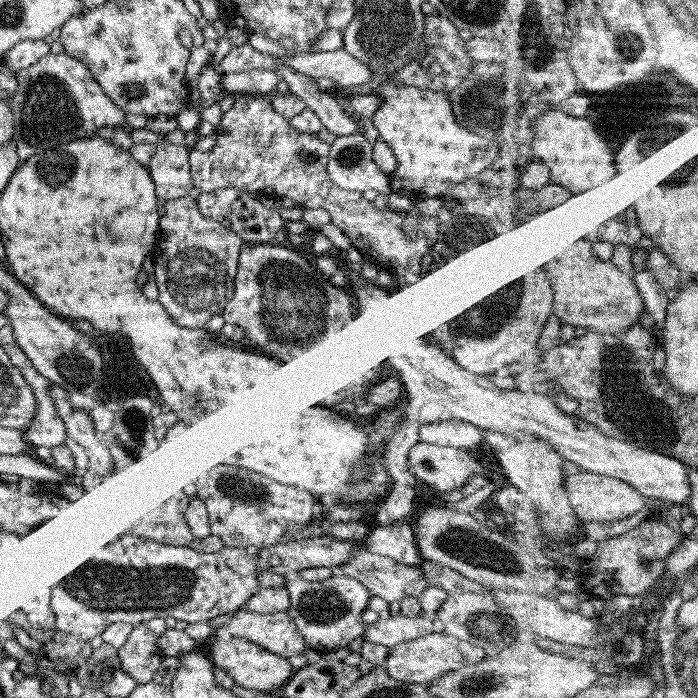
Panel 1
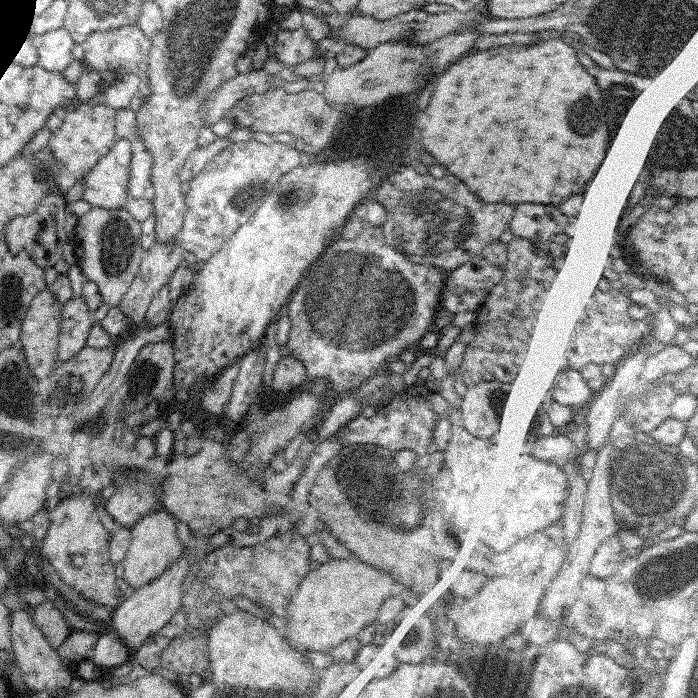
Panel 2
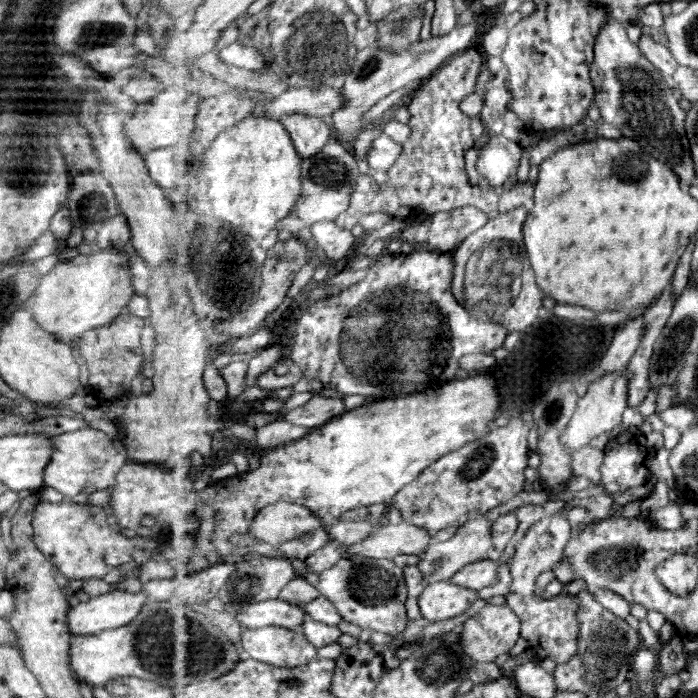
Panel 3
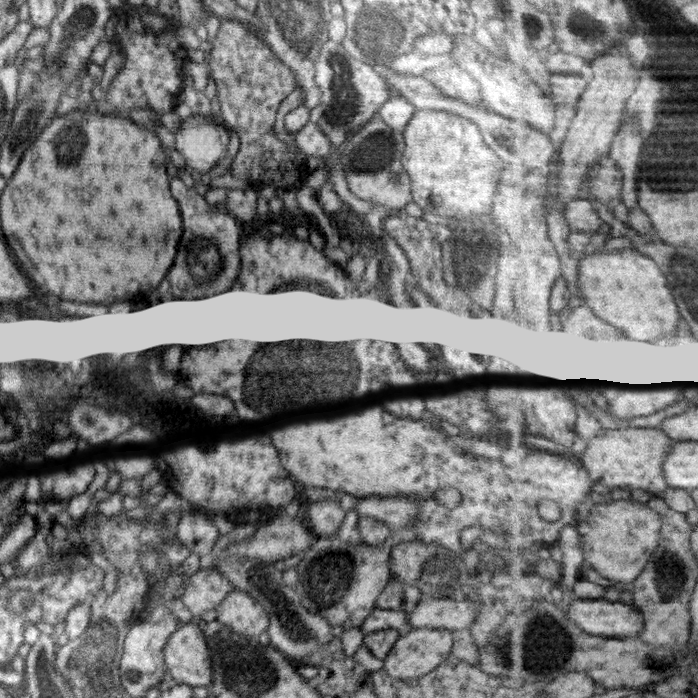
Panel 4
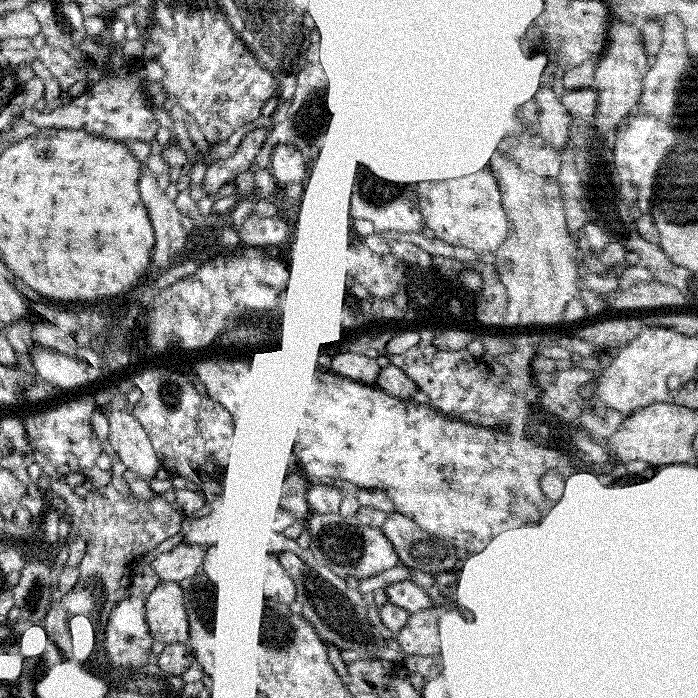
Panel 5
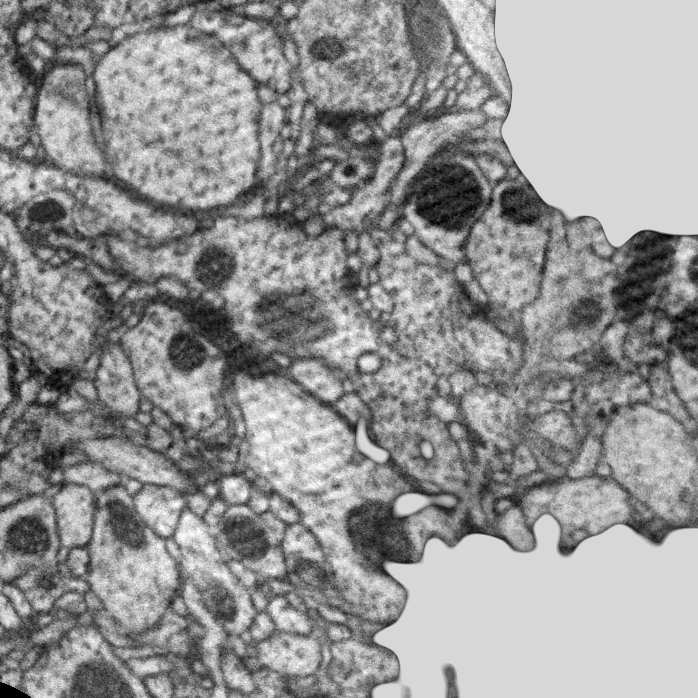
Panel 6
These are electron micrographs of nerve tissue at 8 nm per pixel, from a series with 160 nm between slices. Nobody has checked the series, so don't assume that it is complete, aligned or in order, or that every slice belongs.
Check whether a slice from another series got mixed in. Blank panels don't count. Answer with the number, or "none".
none

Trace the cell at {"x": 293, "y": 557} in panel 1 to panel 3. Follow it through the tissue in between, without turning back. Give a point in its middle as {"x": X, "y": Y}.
{"x": 620, "y": 553}

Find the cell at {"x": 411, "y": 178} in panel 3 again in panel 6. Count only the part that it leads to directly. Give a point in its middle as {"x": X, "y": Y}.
{"x": 357, "y": 59}

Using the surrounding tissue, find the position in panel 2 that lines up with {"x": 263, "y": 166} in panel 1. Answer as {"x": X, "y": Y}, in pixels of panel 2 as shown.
{"x": 512, "y": 317}

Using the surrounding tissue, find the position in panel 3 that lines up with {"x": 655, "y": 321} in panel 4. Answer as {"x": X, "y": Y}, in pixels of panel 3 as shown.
{"x": 45, "y": 328}

